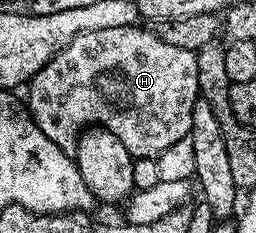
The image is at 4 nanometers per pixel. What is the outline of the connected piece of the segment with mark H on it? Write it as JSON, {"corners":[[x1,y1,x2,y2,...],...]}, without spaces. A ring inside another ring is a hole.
{"corners":[[139,24,84,32,77,35,65,49,60,51,54,58,51,58,49,64,45,64,45,68,41,68,35,74,35,77,31,79,26,90,25,105,31,111,32,120,37,124,37,128,41,128,41,132,45,132,45,136,49,136,49,140,53,140,53,144,57,144,61,149,68,152,74,151,79,141,81,128,86,127,88,124,98,124,102,129,113,132,113,136,117,136,117,140,121,140,121,144,125,144,125,148,130,152,132,158,156,159,161,152,165,152,165,148,177,144,177,140,186,138,191,133,191,110,195,106,195,99,200,97,196,51,177,48,177,44,165,44,165,40,161,40,154,29,144,28]]}

